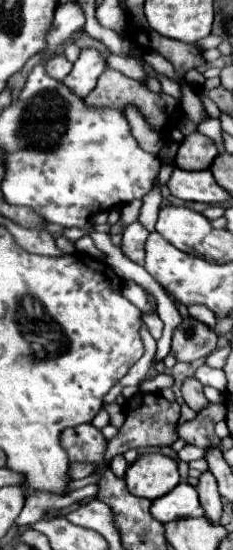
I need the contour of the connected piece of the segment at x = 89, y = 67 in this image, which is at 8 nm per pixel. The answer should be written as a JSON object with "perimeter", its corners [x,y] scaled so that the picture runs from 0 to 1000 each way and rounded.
{"perimeter":[[[348,89],[348,104],[322,111],[313,129],[270,144],[339,180],[365,180],[408,158],[416,140],[451,129],[451,107],[408,89]]]}

